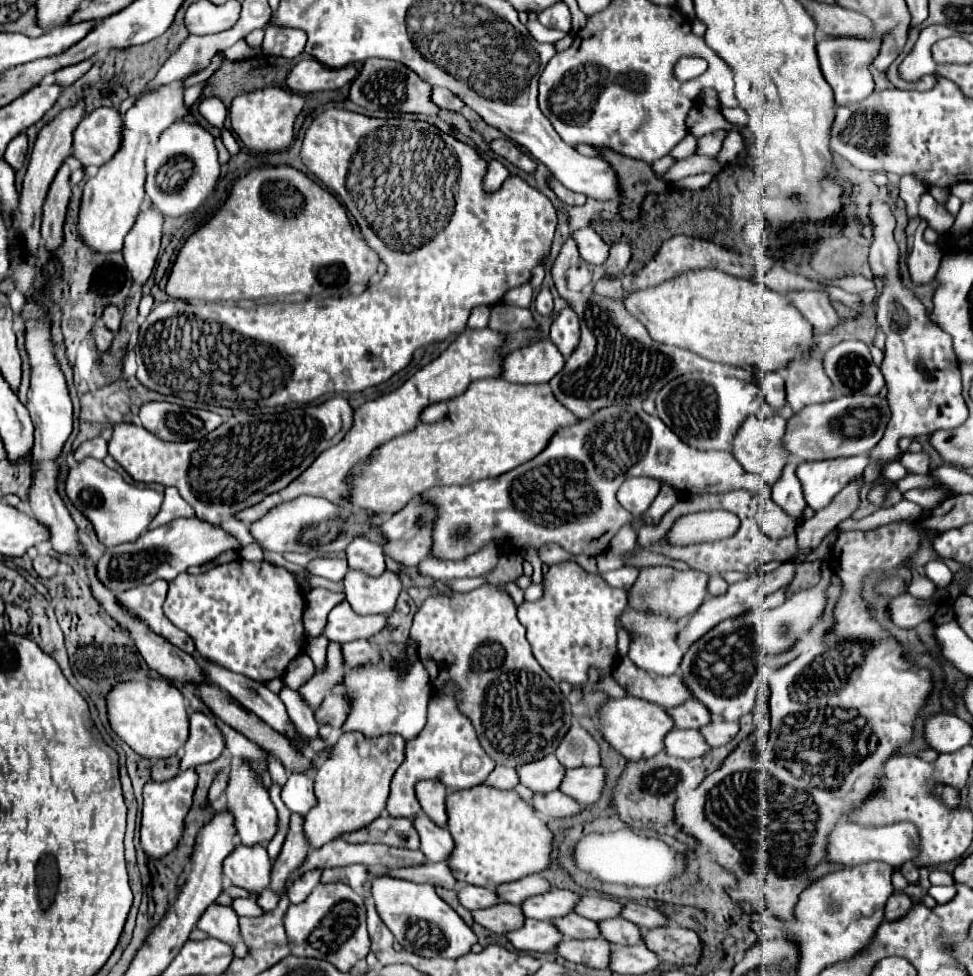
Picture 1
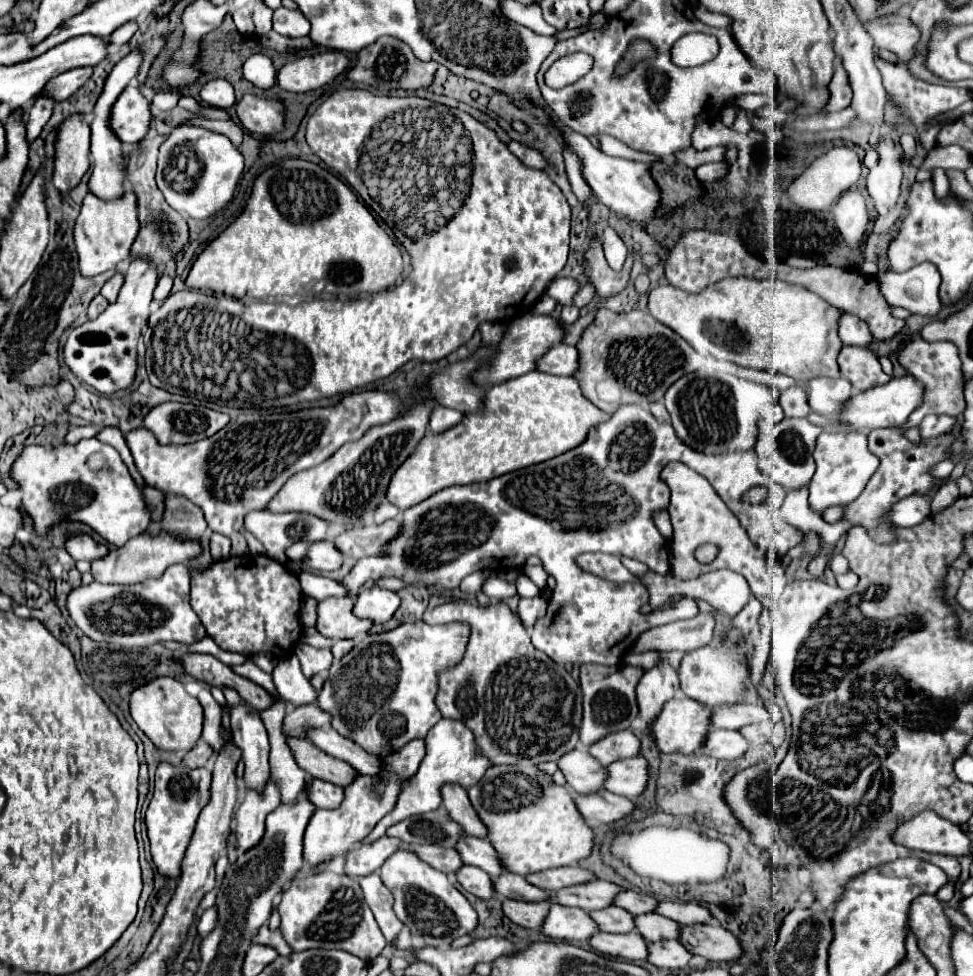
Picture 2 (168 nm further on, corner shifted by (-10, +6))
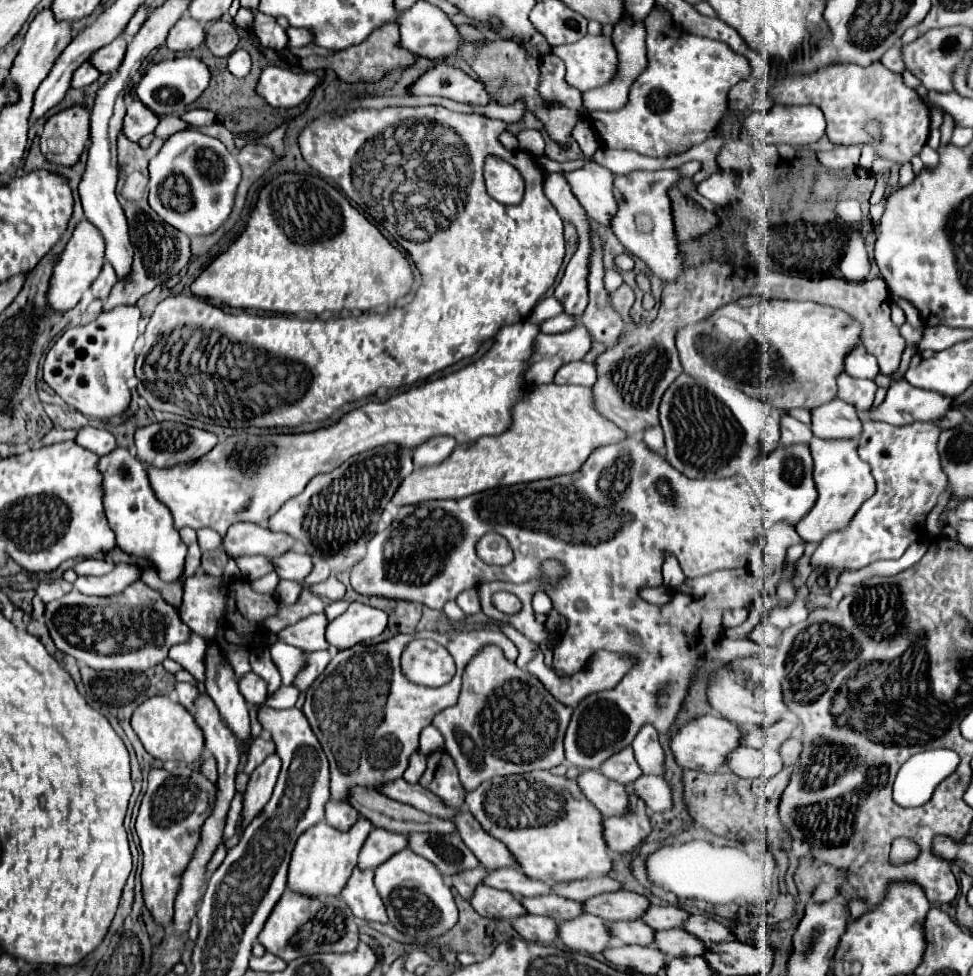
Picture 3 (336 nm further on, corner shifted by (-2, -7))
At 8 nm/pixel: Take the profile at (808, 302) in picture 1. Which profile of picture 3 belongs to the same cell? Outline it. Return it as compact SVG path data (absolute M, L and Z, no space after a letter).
M857 346L847 358L845 358L845 372L853 378L869 378L875 380L875 376L879 374L879 366L877 366L877 358L873 358L873 354L869 354L865 350L865 346Z

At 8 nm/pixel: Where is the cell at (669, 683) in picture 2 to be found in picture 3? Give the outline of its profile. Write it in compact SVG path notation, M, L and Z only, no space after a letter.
M645 726L635 736L633 750L635 750L635 758L643 774L653 774L653 776L665 774L665 752L659 744L659 736L653 726Z

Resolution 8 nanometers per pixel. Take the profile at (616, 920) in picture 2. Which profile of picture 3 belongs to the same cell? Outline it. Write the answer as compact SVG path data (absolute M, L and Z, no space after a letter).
M623 920L623 922L611 922L609 930L613 936L621 938L623 944L639 944L639 946L651 946L655 930L647 926L641 920Z

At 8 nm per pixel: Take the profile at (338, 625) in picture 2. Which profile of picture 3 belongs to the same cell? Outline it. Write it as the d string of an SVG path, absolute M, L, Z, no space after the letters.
M311 614L299 620L297 624L283 628L279 632L279 640L295 648L301 648L305 652L329 650L329 644L325 640L325 628L327 628L325 614Z

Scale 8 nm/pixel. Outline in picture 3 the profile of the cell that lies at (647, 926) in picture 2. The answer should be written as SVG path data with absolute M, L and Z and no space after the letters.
M681 928L657 932L655 946L665 954L667 960L675 956L703 956L707 950L705 942L701 942L699 938L693 938Z

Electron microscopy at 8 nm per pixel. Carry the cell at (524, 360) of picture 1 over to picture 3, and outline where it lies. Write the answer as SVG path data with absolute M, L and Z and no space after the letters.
M569 362L565 364L557 376L557 384L579 384L579 386L593 386L597 382L597 372L593 364L587 362Z

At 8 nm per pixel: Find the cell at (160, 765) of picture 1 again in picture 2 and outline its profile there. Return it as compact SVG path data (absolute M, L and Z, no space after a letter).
M199 741L191 751L187 751L187 753L183 755L183 765L189 767L189 769L205 767L207 761L209 761L209 757L211 757L211 753L213 753L213 749L211 749L207 743Z

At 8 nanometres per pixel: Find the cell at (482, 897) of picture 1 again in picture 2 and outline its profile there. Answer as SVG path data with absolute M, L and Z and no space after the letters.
M501 873L497 879L493 879L493 885L497 889L497 895L505 899L521 899L521 901L547 901L549 893L545 893L539 887L533 887L525 881L525 877L515 873Z

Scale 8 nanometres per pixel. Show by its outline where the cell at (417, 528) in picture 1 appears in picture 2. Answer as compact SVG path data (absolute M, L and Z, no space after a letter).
M389 519L381 525L365 525L361 529L351 529L341 533L335 539L337 549L353 559L363 559L363 557L373 557L381 555L379 551L385 549L387 541L397 537L397 531L401 531L401 519Z

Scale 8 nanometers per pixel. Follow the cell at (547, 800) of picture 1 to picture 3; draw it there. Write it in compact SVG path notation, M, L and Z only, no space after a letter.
M635 794L629 798L629 814L621 818L605 818L605 840L617 854L633 852L651 832L647 808Z

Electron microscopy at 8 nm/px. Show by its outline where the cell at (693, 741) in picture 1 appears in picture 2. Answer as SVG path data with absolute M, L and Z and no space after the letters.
M709 729L709 737L705 739L705 745L701 751L705 751L709 757L717 759L737 759L747 751L749 743L741 737L739 731L727 731L727 729Z

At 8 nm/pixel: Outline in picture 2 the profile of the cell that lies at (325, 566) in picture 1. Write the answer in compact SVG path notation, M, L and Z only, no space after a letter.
M319 541L311 545L305 557L305 565L315 571L335 571L343 565L343 557L337 553L333 541Z

